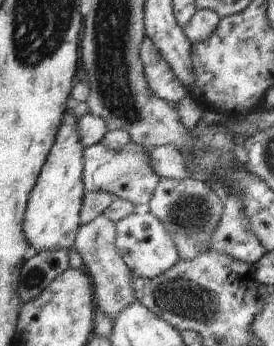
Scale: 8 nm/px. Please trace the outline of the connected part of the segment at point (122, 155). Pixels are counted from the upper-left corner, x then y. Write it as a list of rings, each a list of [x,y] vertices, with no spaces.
[[[132,141],[128,142],[125,146],[124,149],[118,150],[115,152],[114,150],[108,149],[102,142],[98,142],[97,144],[88,146],[85,149],[84,155],[83,155],[83,184],[85,187],[86,191],[91,191],[91,192],[97,192],[98,190],[103,191],[103,192],[108,192],[111,193],[112,195],[115,195],[117,198],[129,201],[131,204],[136,205],[144,205],[144,203],[149,203],[150,199],[152,199],[154,190],[156,189],[156,186],[159,184],[159,181],[162,178],[152,169],[151,163],[150,163],[150,158],[148,155],[148,150],[143,149],[142,146],[139,146],[136,143],[132,143]]]

